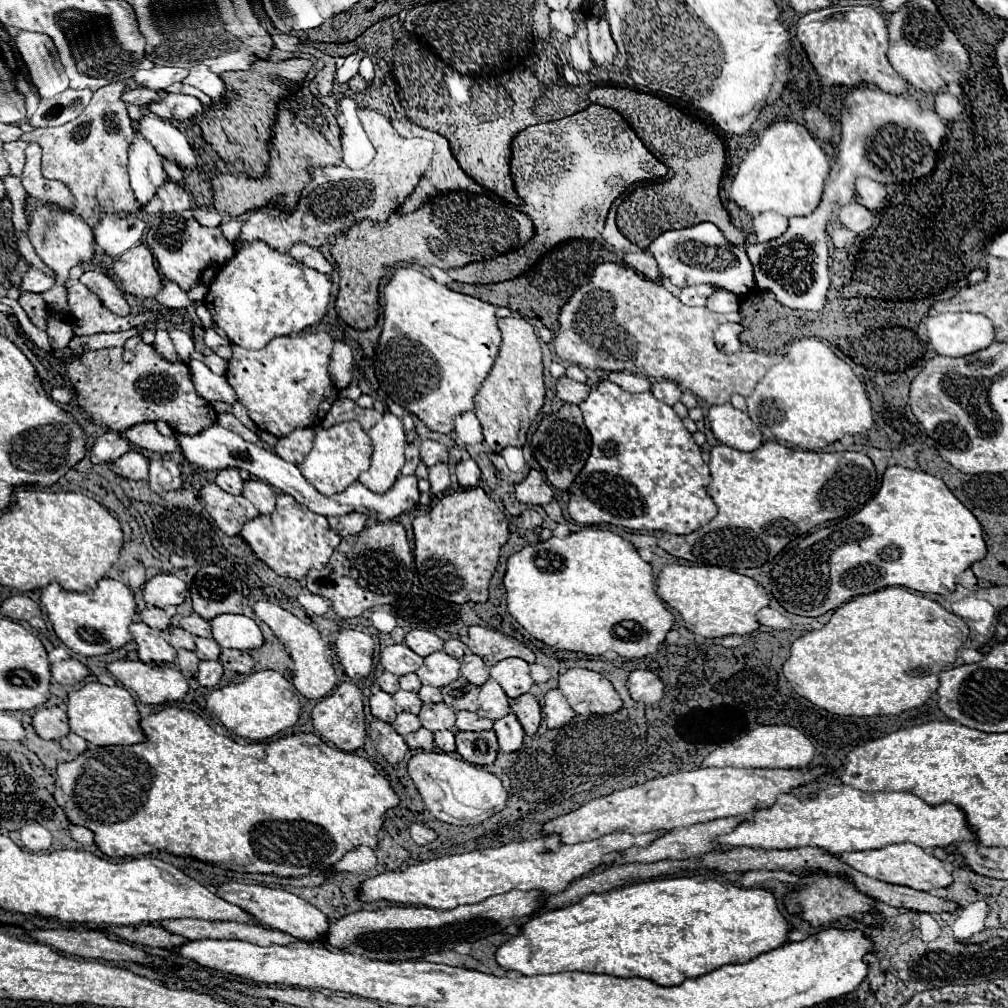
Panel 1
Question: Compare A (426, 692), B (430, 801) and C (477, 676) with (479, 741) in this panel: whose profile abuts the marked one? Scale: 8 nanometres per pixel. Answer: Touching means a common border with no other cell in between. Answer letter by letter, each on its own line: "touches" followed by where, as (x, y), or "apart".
A: apart
B: touches (468, 761)
C: apart

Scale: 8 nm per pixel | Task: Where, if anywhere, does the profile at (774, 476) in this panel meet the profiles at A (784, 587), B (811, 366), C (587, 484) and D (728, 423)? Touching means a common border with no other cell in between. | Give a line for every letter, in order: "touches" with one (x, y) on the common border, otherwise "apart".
A: touches (847, 514)
B: touches (798, 448)
C: touches (710, 497)
D: touches (739, 449)

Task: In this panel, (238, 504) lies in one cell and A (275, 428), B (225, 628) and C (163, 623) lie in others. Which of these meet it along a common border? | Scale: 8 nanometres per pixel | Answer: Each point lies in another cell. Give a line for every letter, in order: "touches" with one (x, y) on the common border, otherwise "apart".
A: apart
B: apart
C: apart

